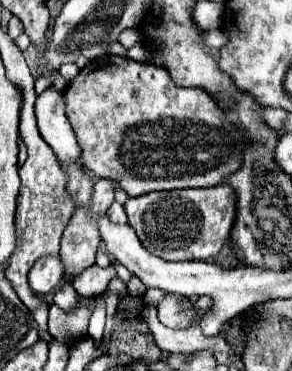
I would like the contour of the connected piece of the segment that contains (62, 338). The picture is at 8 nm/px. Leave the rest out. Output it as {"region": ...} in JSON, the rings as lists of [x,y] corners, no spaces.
{"region":[[[54,303],[48,310],[48,332],[59,342],[75,342],[83,338],[87,332],[87,322],[95,306],[89,308],[75,308],[73,312],[65,312]]]}

